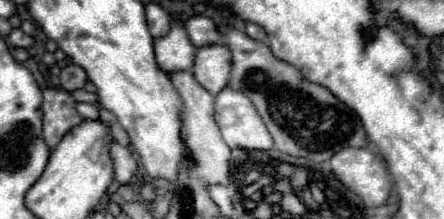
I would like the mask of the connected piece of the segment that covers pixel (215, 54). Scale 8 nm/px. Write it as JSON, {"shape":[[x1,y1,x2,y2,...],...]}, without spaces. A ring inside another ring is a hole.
{"shape":[[211,44,209,48,199,48,195,56,193,74,195,80,211,94,221,92,227,86,231,72,231,52,223,44]]}

